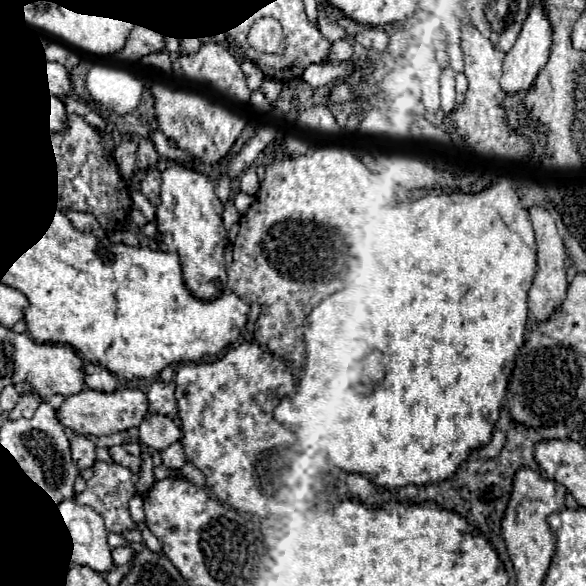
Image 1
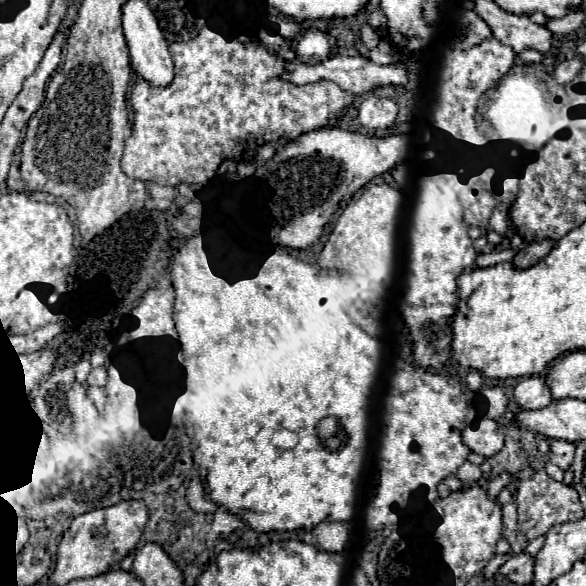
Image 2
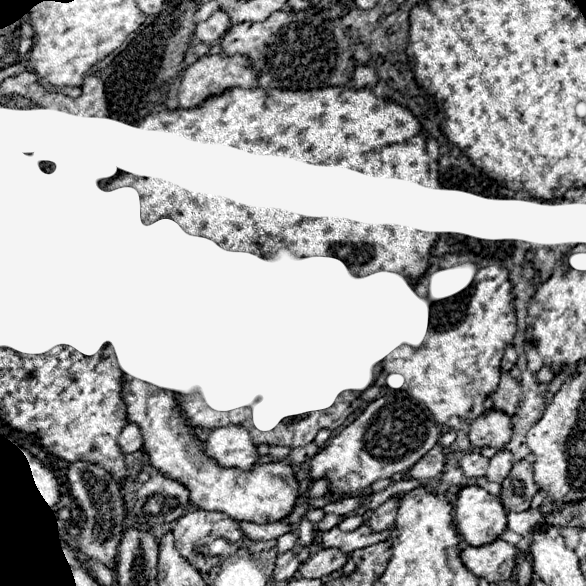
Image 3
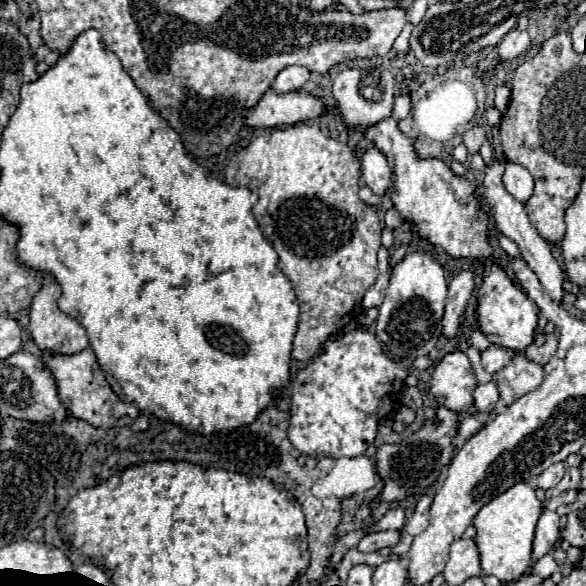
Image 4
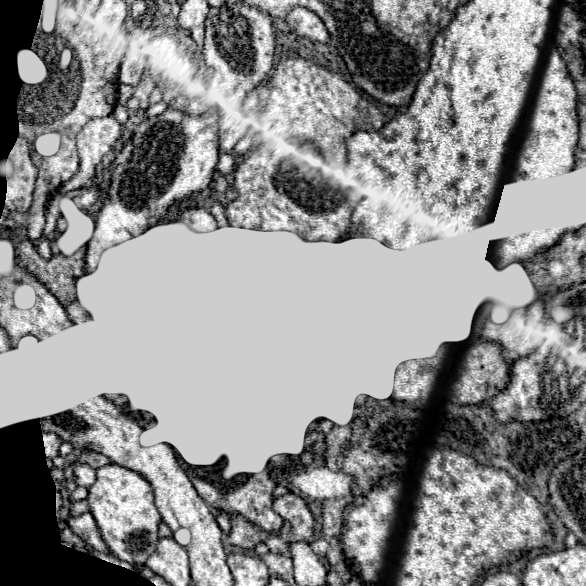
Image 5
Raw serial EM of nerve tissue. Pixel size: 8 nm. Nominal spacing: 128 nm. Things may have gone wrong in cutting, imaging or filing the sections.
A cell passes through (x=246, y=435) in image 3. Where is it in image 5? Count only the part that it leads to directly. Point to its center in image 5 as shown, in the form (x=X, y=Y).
(x=233, y=128)

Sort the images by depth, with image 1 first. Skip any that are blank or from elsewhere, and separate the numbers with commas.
1, 2, 3, 4, 5

